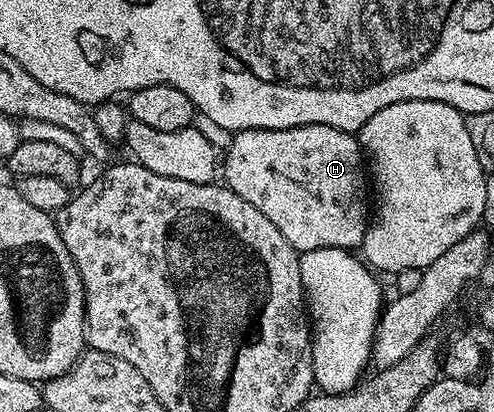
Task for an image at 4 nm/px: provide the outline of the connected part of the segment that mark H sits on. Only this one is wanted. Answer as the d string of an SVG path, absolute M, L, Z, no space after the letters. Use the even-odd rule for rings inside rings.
M323 124L296 126L295 128L285 128L284 130L253 128L243 132L235 132L234 141L231 142L230 147L225 149L224 152L224 184L225 187L231 188L236 194L240 194L240 198L244 198L244 202L252 202L252 206L256 206L256 210L260 210L260 214L264 214L264 218L268 218L268 222L272 222L272 226L276 226L276 230L280 230L280 234L284 234L284 238L288 238L290 245L300 254L308 250L320 250L321 248L354 250L361 245L363 238L366 236L368 217L372 212L372 204L371 201L370 204L366 201L368 172L364 167L362 146L359 144L355 133L336 130L332 126L324 126Z

